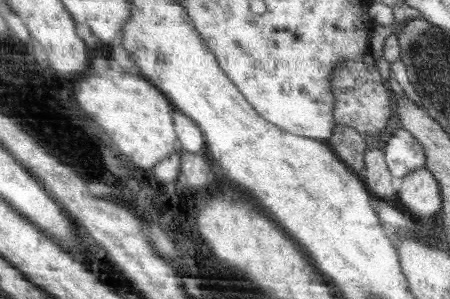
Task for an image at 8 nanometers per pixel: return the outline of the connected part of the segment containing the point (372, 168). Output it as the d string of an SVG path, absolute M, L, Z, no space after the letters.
M380 148L366 149L364 153L364 182L367 182L368 190L372 191L378 199L388 203L396 200L398 190L392 186L393 175L387 167L385 154Z

